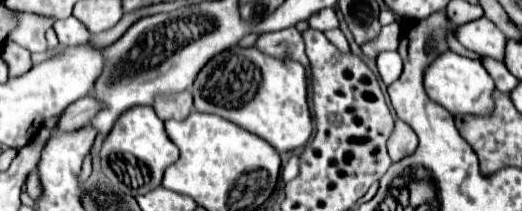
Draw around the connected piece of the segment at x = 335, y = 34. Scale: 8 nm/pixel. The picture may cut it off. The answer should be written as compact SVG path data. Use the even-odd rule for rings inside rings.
M333 29L324 32L327 39L333 43L341 52L350 52L349 43L340 29Z

